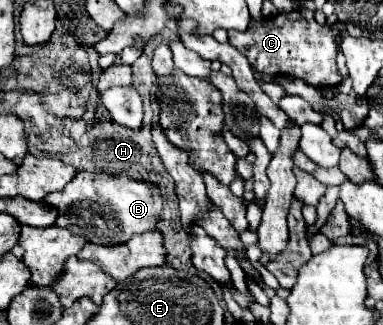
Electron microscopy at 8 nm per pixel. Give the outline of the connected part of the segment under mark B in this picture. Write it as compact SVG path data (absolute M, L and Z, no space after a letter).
M78 171L78 177L58 193L46 197L48 205L54 205L60 213L56 225L82 233L90 243L98 245L122 245L136 233L154 231L162 219L162 195L158 185L150 181L136 181L126 175L110 173L86 173Z

